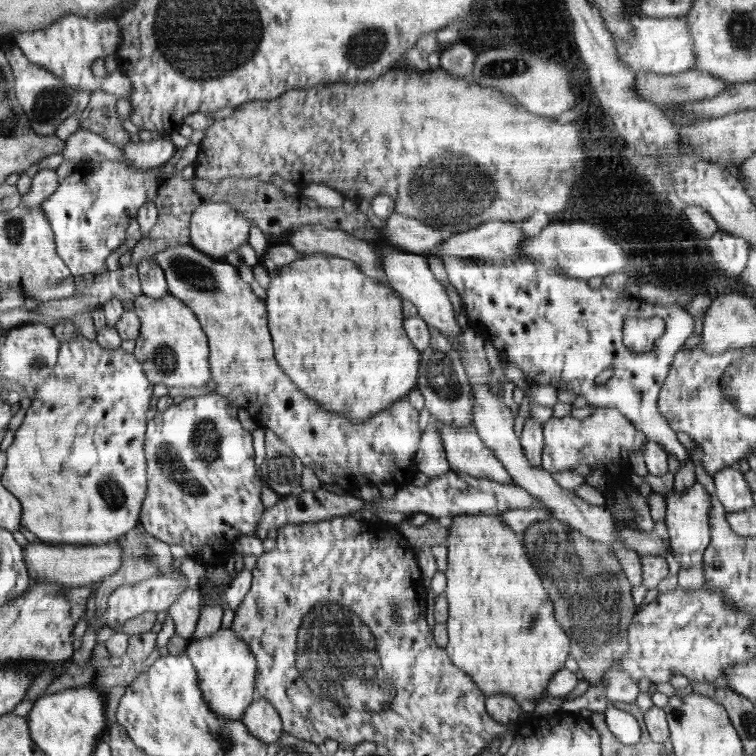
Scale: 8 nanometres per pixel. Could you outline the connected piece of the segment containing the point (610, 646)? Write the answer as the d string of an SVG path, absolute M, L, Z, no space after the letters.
M554 516L530 526L529 530L522 533L522 541L532 560L530 562L533 564L532 568L543 581L542 588L546 590L546 594L550 592L548 594L550 602L554 600L552 602L554 618L557 618L562 629L569 635L570 644L573 644L570 658L577 661L580 672L584 674L586 680L592 682L600 680L606 675L606 671L610 671L611 665L629 651L629 627L640 610L640 607L634 604L634 594L632 594L634 586L626 576L625 568L622 568L617 554L608 544L592 540L585 533L570 527Z

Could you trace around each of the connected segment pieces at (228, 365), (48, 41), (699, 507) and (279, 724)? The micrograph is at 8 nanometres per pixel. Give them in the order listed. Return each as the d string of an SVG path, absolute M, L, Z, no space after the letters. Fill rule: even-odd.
M191 244L170 247L154 253L150 259L164 270L169 294L189 305L201 321L209 339L209 363L212 365L213 381L217 384L214 392L226 398L230 405L248 412L260 427L275 432L300 458L303 467L312 468L322 484L336 484L353 492L362 486L377 486L379 482L394 484L397 489L412 482L418 472L417 452L422 434L419 412L411 405L408 395L360 424L354 424L336 412L328 412L316 400L310 400L278 364L269 331L268 305L252 292L250 284L240 280L235 265L230 266L229 262L213 258Z
M70 14L57 20L56 23L50 24L49 27L36 30L36 32L22 32L22 34L16 34L16 38L18 38L18 40L16 40L16 46L20 46L24 55L30 61L33 61L33 64L40 65L41 68L48 69L50 73L61 78L65 89L69 87L74 91L83 91L90 94L97 91L103 91L116 96L117 100L121 98L129 100L130 92L133 91L132 85L130 84L130 79L124 75L124 73L120 72L119 68L112 74L108 74L104 79L93 77L92 62L115 53L123 42L123 28L120 24L117 24L115 20L109 19L106 20L106 22L94 24L94 22L86 20L86 18L78 18L78 15Z
M694 482L684 492L676 492L672 488L666 497L665 524L669 533L671 553L681 568L700 568L704 564L704 553L709 544L713 542L713 530L711 528L711 508L713 508L713 494L709 493L700 482Z
M256 697L252 706L245 711L242 722L254 736L260 737L266 745L278 742L284 734L284 722L281 715L266 698Z

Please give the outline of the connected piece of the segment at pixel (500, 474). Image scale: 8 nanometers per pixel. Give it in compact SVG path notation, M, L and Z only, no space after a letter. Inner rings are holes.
M473 422L460 427L436 423L452 471L502 484L516 485L516 480L512 480L502 462L494 456L492 450L486 448Z

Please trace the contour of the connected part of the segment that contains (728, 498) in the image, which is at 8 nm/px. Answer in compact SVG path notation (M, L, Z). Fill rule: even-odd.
M726 466L714 473L714 494L724 505L726 514L746 510L754 505L752 492L737 466Z

